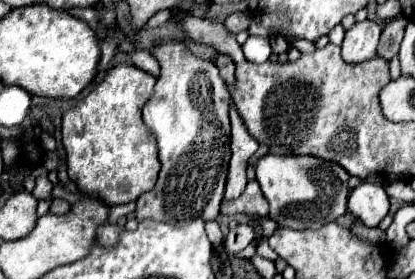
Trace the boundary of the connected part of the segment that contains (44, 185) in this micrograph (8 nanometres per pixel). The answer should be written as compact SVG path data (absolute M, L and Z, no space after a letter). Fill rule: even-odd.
M42 173L40 177L36 177L36 187L34 187L32 195L36 199L50 199L52 197L52 183L48 181L46 173Z

